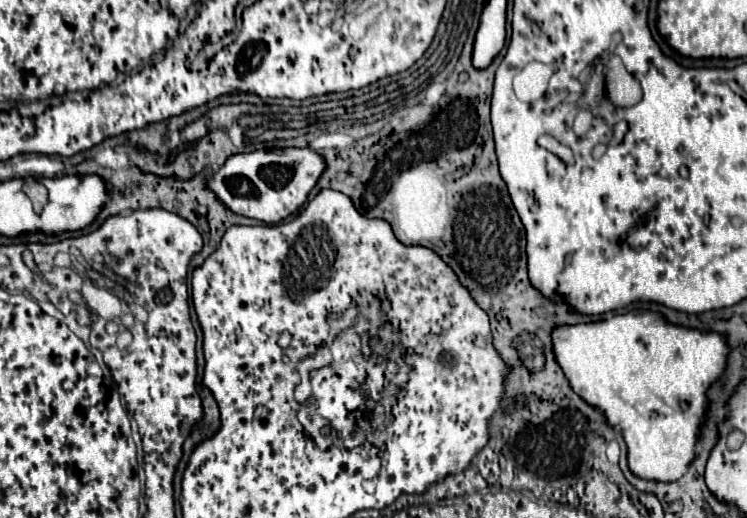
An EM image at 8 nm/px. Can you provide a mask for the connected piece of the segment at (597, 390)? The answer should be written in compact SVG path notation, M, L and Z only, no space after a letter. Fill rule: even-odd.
M615 315L601 323L565 325L555 329L553 349L573 391L589 401L589 405L601 407L609 425L621 431L629 447L629 467L635 475L643 479L675 481L685 473L689 461L695 457L697 431L705 419L705 391L723 374L729 353L729 347L719 333L665 325L665 321L657 321L657 317L641 319L639 315ZM575 357L583 357L583 363L575 363Z

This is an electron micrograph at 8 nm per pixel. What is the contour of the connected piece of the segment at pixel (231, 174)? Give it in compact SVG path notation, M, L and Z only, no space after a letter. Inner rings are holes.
M263 149L239 153L227 159L217 175L207 183L211 191L235 213L259 219L263 223L279 223L293 215L317 185L327 163L311 149Z

